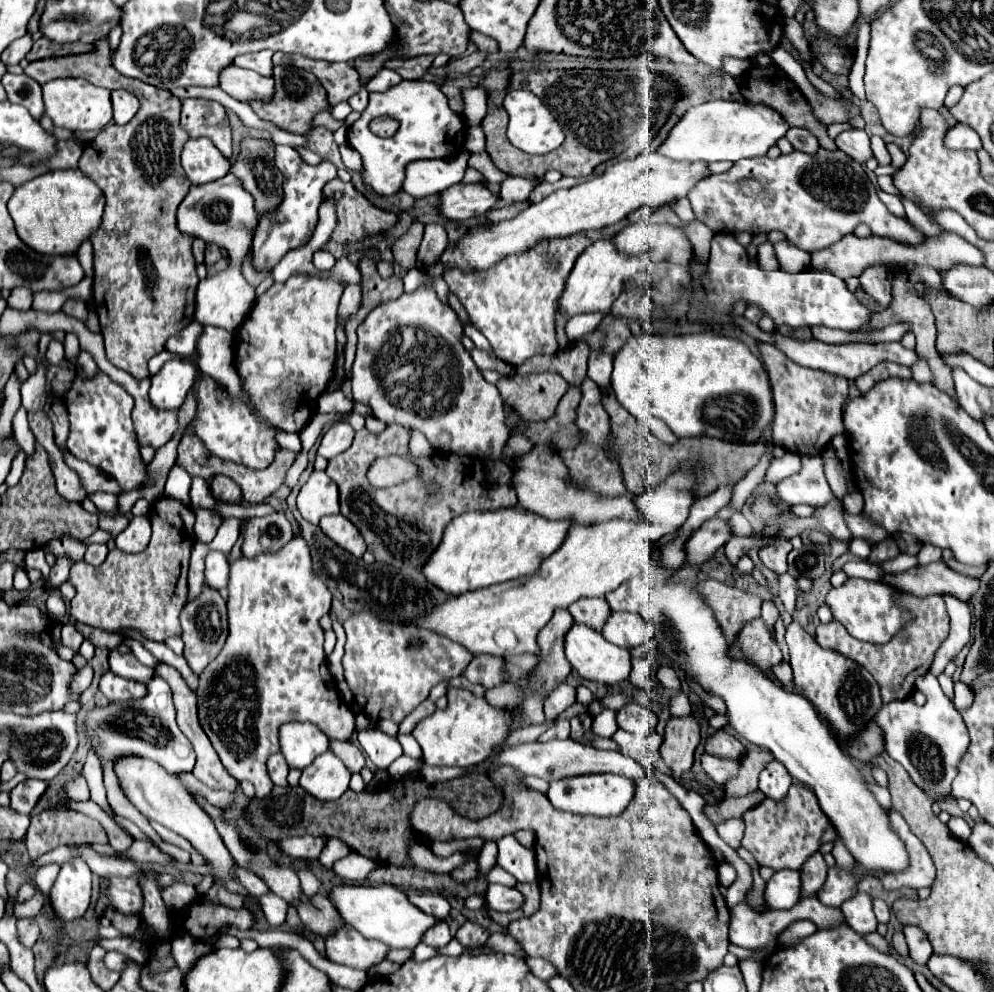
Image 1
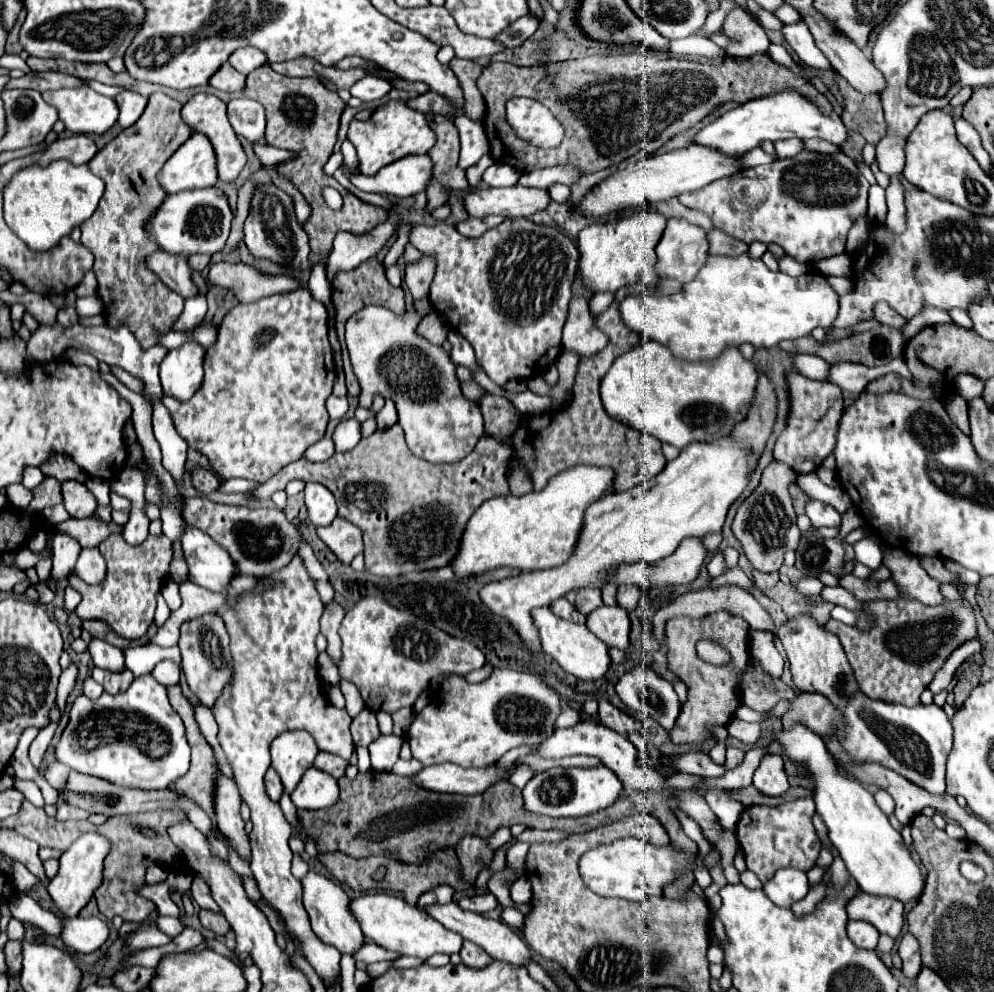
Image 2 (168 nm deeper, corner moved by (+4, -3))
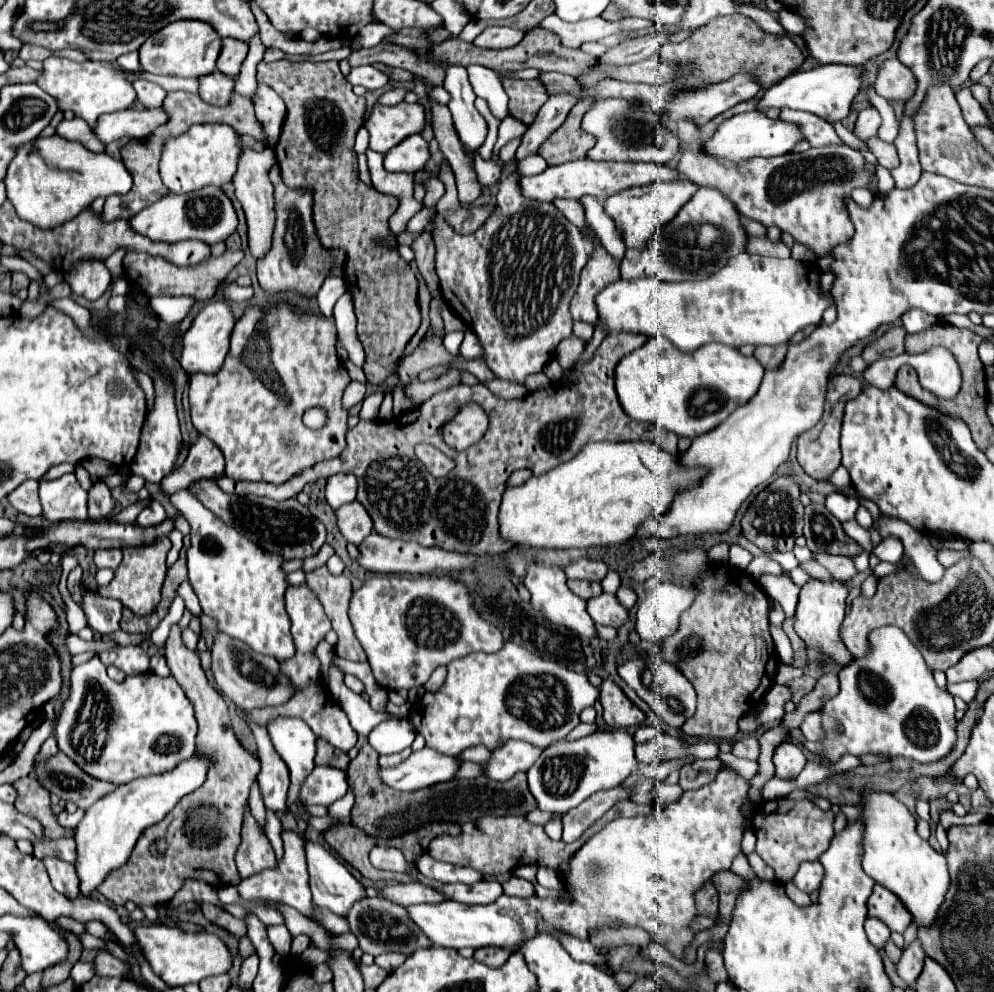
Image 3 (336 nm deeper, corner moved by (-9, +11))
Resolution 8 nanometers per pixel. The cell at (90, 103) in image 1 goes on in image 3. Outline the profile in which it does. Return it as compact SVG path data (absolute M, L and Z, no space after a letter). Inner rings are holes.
M48 57L44 61L44 75L36 83L46 93L50 93L52 97L58 99L58 105L62 111L66 111L66 109L74 111L76 117L86 119L90 127L94 125L98 115L128 109L136 101L136 91L134 91L132 83L128 83L122 77L122 73L114 71L108 63L100 63L100 61L76 63L70 59Z

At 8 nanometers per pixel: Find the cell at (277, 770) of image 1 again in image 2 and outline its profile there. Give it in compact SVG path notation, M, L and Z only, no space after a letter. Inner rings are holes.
M269 767L267 773L265 773L265 789L267 789L269 799L277 803L281 793L283 793L283 785L281 785L281 779L279 779L279 775L277 775L277 771L273 767Z

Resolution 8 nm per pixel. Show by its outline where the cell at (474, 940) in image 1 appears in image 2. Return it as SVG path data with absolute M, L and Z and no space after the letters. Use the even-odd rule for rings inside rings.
M471 941L463 943L463 951L459 955L461 955L461 963L471 969L485 969L493 961L479 945L475 945Z

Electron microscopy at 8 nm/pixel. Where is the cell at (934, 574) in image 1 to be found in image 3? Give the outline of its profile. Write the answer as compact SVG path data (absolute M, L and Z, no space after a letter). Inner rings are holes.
M818 553L818 555L814 555L816 557L816 561L820 563L820 565L824 565L832 575L834 575L834 579L838 579L838 581L850 581L852 577L856 577L858 575L858 571L856 571L856 567L854 567L854 561L852 559L848 559L848 557L842 557L842 555L828 555L828 553Z

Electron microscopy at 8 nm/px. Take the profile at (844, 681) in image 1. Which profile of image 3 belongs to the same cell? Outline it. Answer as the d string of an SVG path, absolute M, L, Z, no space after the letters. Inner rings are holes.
M810 579L800 591L800 599L798 599L796 615L794 615L794 629L802 637L806 647L830 657L840 667L844 667L852 661L852 653L848 653L848 649L842 641L842 621L846 615L846 595L848 595L848 589L840 581Z

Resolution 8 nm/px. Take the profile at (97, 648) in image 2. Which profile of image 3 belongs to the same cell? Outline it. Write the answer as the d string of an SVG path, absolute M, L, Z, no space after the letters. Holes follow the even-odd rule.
M84 591L84 605L82 605L88 625L98 631L100 635L112 635L120 631L120 617L122 617L122 603L116 599L100 597L98 593Z

